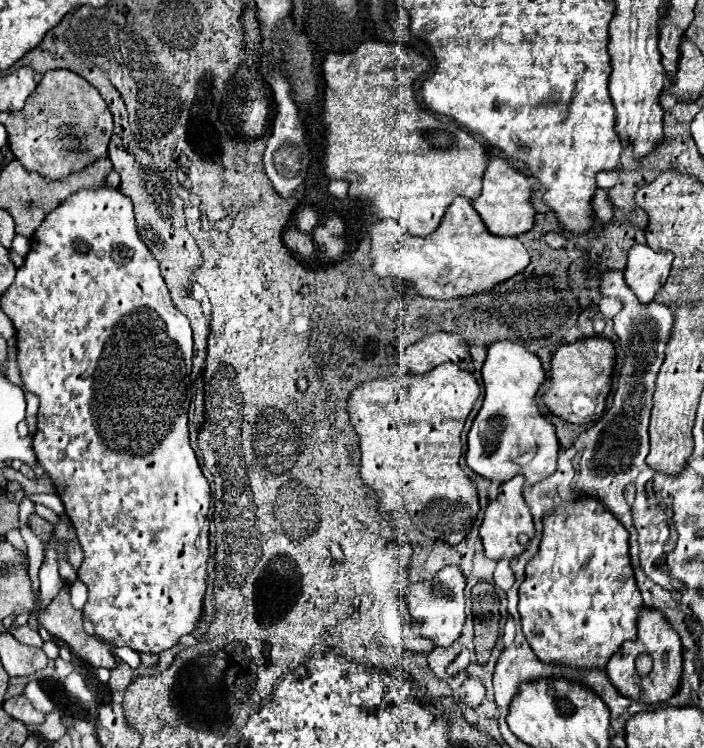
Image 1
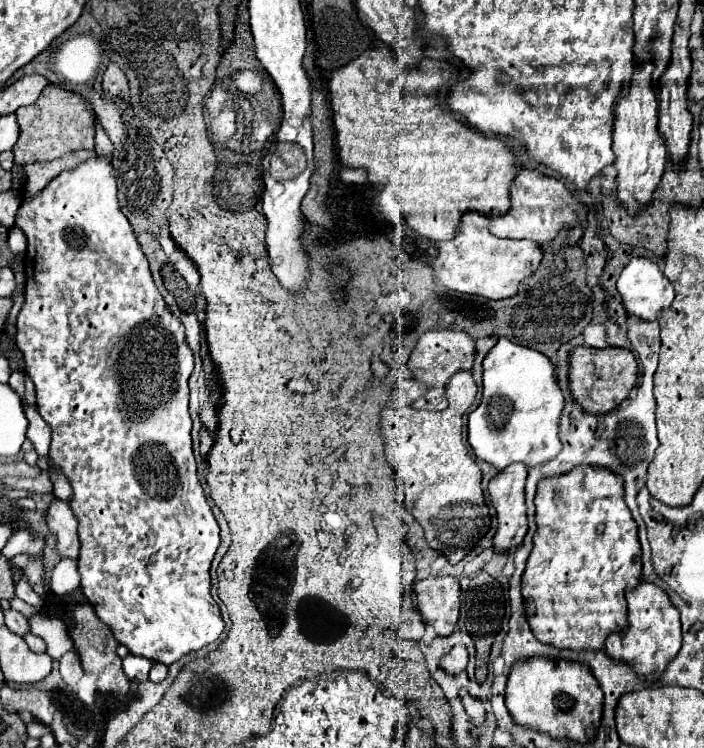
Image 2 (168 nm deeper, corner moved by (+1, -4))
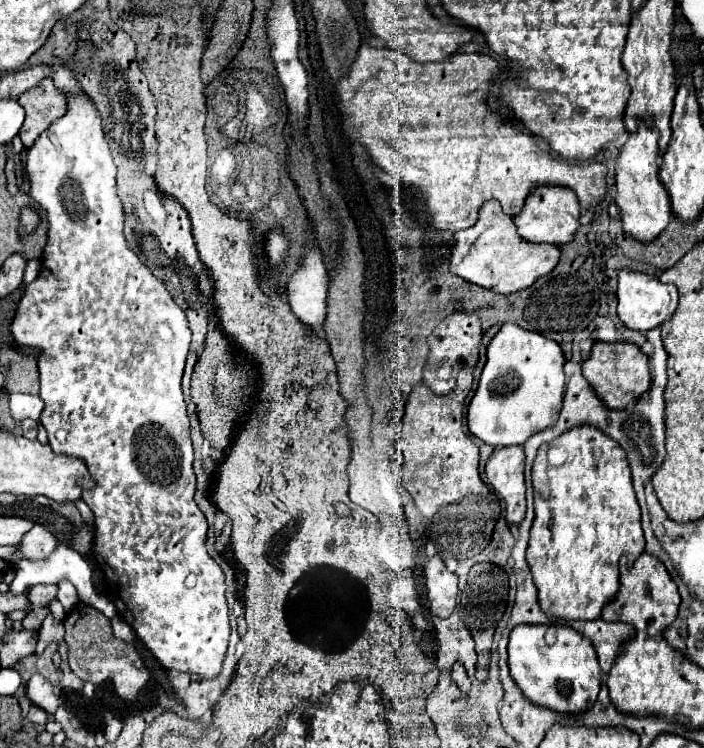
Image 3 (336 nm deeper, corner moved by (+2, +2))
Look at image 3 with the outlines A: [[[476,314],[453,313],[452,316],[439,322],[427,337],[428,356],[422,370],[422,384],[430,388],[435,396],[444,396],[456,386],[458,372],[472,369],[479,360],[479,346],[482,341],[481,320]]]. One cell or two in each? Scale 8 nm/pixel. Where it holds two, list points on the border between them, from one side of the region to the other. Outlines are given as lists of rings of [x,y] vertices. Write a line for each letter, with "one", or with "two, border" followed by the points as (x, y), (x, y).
A: one

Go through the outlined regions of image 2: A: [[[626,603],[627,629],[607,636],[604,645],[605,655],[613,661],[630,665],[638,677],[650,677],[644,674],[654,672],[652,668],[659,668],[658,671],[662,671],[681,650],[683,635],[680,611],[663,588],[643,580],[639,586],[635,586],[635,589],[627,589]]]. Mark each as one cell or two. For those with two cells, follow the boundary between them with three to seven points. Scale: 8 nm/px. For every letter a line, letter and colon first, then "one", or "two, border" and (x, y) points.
A: one

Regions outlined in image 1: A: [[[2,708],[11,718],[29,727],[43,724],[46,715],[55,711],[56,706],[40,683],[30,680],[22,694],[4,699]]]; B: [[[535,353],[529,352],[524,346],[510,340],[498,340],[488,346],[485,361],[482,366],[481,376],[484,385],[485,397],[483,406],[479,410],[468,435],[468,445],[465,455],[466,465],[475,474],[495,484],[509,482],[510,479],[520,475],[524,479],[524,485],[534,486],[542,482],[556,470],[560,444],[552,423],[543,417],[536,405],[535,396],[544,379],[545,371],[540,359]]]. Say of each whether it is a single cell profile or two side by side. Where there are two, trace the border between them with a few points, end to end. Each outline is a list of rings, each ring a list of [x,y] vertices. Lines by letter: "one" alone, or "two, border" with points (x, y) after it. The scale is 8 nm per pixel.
A: two, border (22, 694), (36, 709), (46, 714)
B: one

